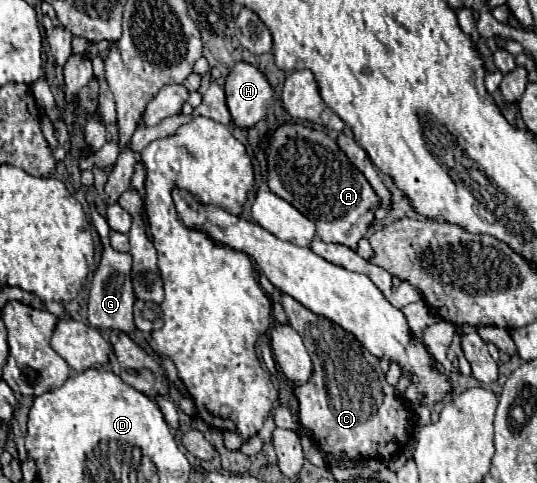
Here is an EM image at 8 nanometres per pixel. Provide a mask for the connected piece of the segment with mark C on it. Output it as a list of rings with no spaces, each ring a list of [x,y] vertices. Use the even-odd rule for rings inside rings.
[[[283,294],[281,304],[289,318],[289,326],[303,338],[315,366],[311,380],[295,388],[301,426],[313,434],[319,448],[327,454],[389,460],[409,440],[413,414],[393,394],[393,386],[387,384],[379,360],[365,352],[353,334],[325,316],[313,314],[295,298]]]

